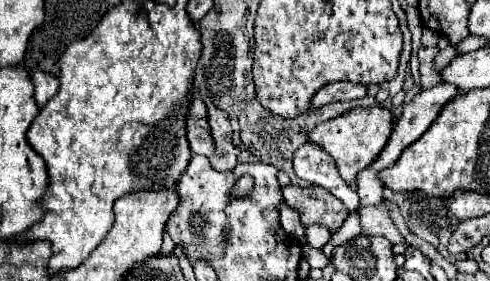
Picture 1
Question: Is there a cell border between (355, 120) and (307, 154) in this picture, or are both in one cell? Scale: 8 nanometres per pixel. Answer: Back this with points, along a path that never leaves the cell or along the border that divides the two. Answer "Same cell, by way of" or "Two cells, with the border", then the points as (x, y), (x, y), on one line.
Two cells, with the border (309, 141), (318, 144), (329, 152), (336, 160), (339, 174), (347, 184), (350, 184)

